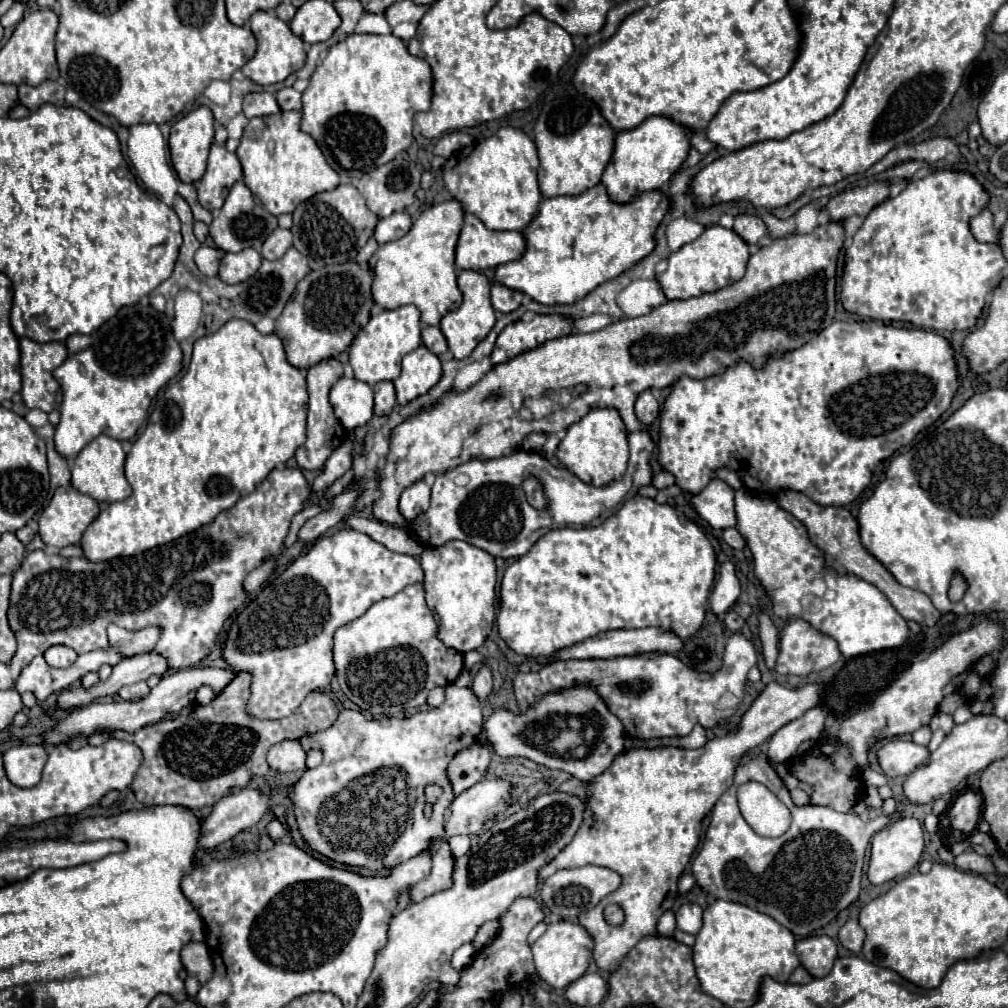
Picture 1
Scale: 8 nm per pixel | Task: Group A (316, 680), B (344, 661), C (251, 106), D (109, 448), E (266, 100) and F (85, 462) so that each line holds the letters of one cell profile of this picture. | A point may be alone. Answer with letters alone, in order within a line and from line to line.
A
B
C E
D F

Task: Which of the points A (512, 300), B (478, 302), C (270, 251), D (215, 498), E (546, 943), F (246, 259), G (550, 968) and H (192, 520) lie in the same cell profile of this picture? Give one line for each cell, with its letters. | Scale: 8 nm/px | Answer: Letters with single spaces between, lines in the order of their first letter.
A
B
C
D H
E G
F

